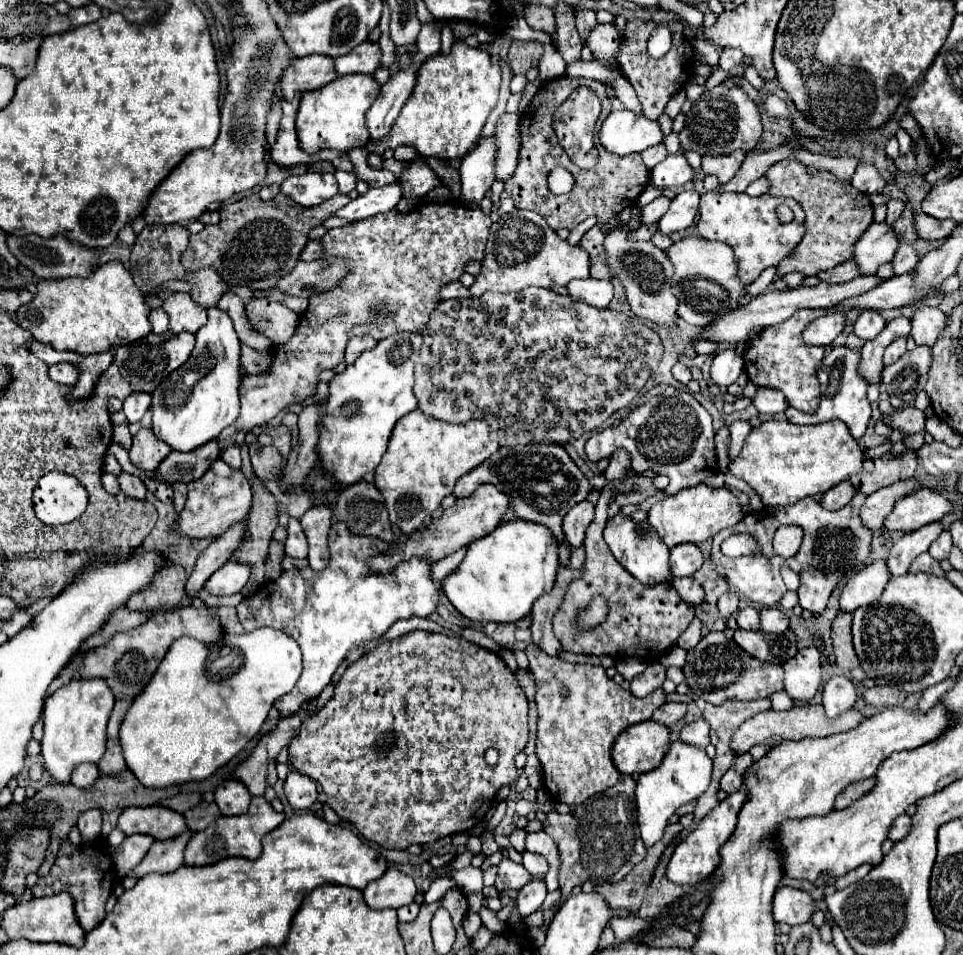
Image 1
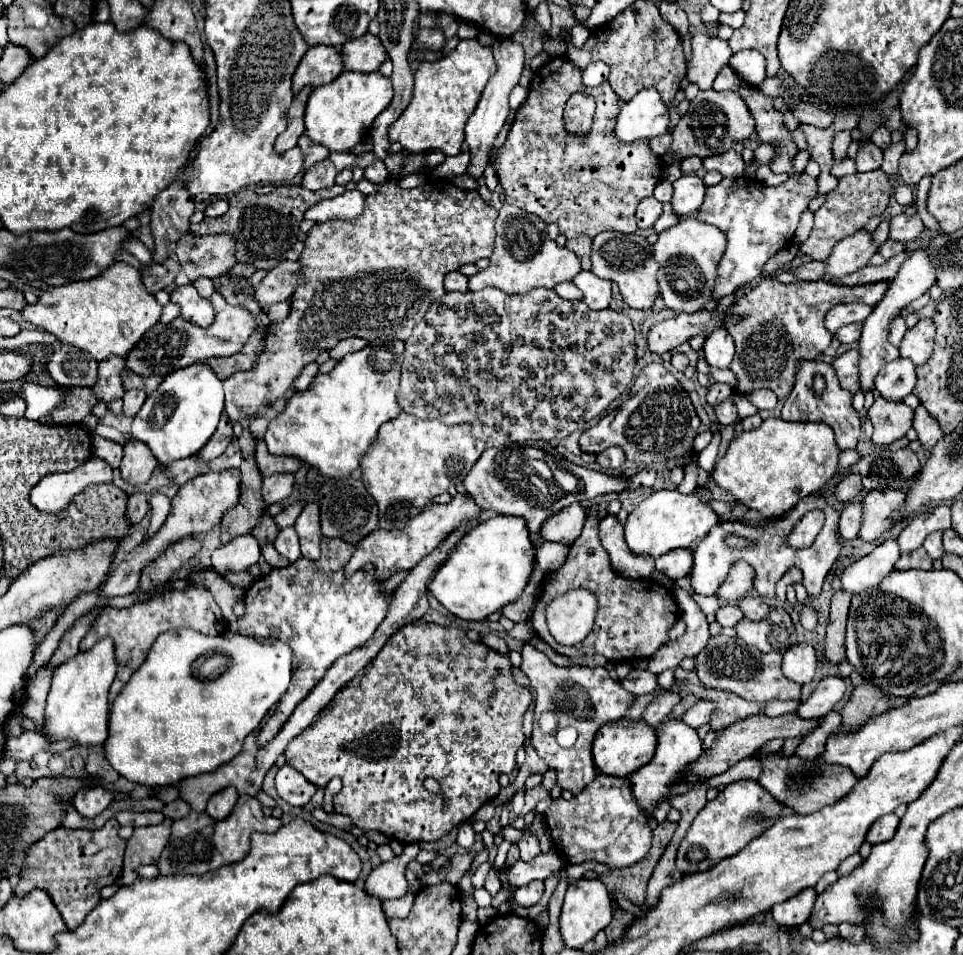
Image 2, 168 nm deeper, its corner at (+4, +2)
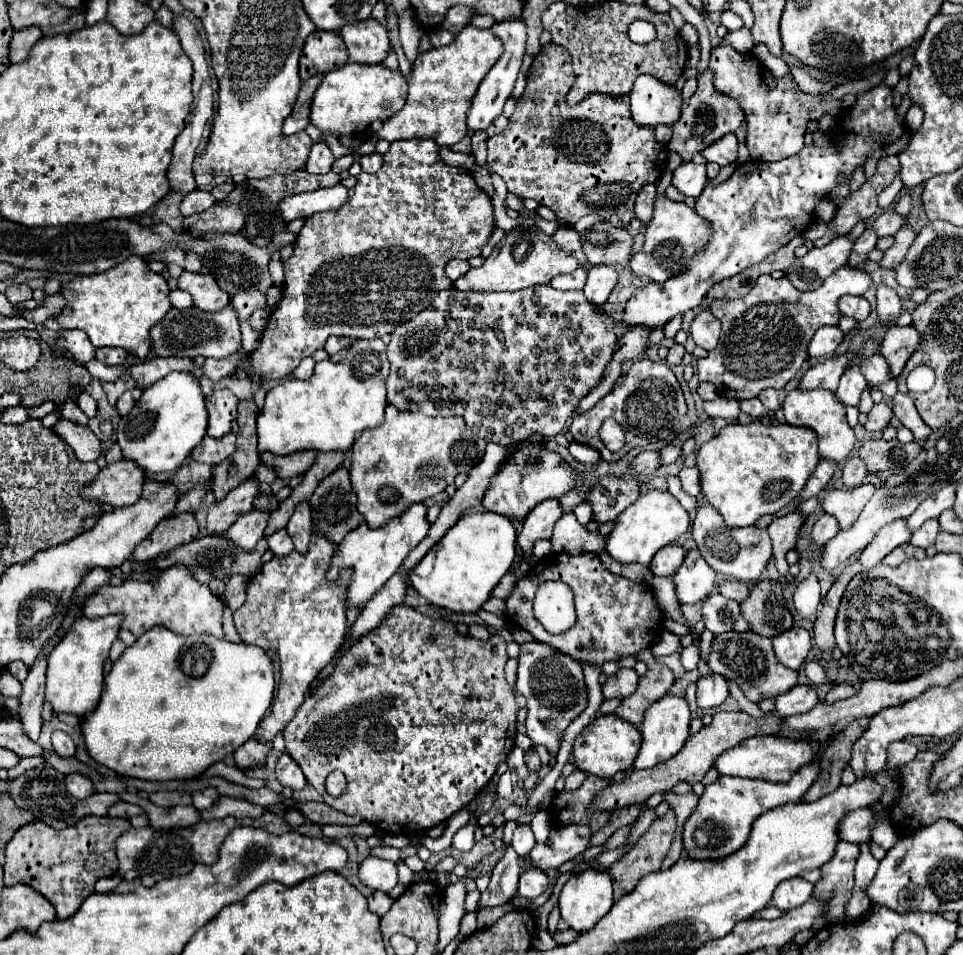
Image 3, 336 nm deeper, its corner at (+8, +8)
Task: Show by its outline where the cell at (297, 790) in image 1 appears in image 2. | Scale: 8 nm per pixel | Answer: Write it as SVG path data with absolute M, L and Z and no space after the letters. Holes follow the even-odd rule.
M287 764L279 768L275 776L275 786L277 786L279 796L291 806L305 806L311 800L311 796L317 792L315 784L307 782L303 774L299 774L295 768Z

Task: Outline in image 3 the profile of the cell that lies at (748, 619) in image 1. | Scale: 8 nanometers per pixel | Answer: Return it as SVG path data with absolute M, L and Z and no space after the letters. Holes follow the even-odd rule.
M709 594L703 602L703 620L705 628L713 634L723 634L733 630L735 620L739 618L739 604L723 598L721 594Z

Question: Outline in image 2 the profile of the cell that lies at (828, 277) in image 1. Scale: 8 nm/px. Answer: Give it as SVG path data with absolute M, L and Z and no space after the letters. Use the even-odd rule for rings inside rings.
M807 262L807 264L801 264L799 268L795 268L795 270L789 270L791 274L795 274L797 278L801 278L801 280L819 280L819 278L823 278L823 268L825 268L825 264L823 262Z

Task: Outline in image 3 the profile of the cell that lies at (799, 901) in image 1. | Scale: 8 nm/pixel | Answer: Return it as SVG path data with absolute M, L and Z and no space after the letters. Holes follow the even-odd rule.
M791 878L783 880L775 892L773 892L773 906L777 906L781 912L789 912L803 902L807 902L813 894L813 884L807 882L805 878Z

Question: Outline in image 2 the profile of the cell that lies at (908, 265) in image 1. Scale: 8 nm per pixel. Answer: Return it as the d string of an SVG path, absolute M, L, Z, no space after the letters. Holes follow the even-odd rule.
M887 240L883 246L879 246L879 254L881 254L885 260L893 258L895 254L899 254L899 252L903 252L903 250L905 250L905 244L903 244L903 242L895 242L895 240Z

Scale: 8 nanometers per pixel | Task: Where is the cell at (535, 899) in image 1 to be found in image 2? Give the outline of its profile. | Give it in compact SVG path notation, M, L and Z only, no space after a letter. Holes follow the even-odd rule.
M531 882L527 886L521 886L515 890L515 900L521 904L521 906L533 906L541 900L541 894L543 894L543 882Z

